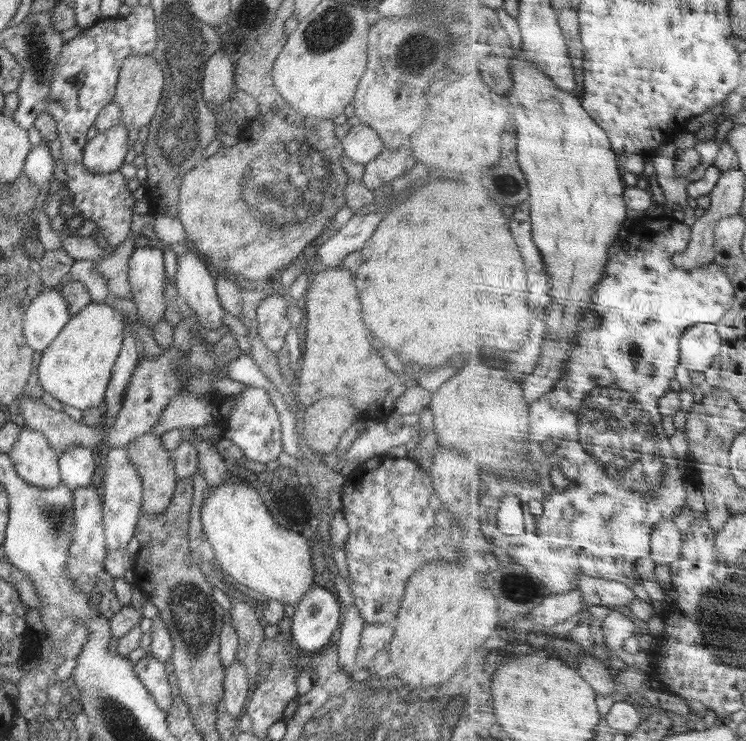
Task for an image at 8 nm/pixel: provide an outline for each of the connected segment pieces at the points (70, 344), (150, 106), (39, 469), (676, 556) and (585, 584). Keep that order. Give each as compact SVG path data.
M90 302L62 327L58 336L43 350L38 367L38 378L43 390L68 406L81 411L99 407L118 358L125 322L120 310L105 303Z
M130 55L124 59L117 76L115 98L120 106L120 116L132 137L156 116L162 89L164 88L164 75L162 67L150 55Z
M22 423L20 436L9 451L18 477L43 491L62 485L58 459L60 454L48 444L40 431Z
M673 519L656 525L654 540L651 544L653 546L651 558L656 564L671 566L683 557L684 535L685 531L680 530Z
M581 576L578 580L578 589L583 592L587 608L592 608L592 606L619 608L638 599L634 590L622 582L590 576Z

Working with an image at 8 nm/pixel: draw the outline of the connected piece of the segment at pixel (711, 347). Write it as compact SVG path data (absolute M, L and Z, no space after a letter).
M702 323L688 328L680 340L680 364L699 373L720 358L723 338L717 323Z

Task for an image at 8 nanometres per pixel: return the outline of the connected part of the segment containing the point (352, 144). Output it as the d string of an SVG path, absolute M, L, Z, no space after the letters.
M359 123L350 127L346 136L341 139L343 154L358 164L368 164L374 160L384 144L378 133L367 124Z

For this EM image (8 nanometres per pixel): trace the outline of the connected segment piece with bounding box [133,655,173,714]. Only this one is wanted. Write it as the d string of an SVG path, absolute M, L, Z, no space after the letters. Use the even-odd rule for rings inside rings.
M148 655L134 664L133 669L155 703L167 714L173 703L173 696L170 695L173 679L166 672L164 663Z

